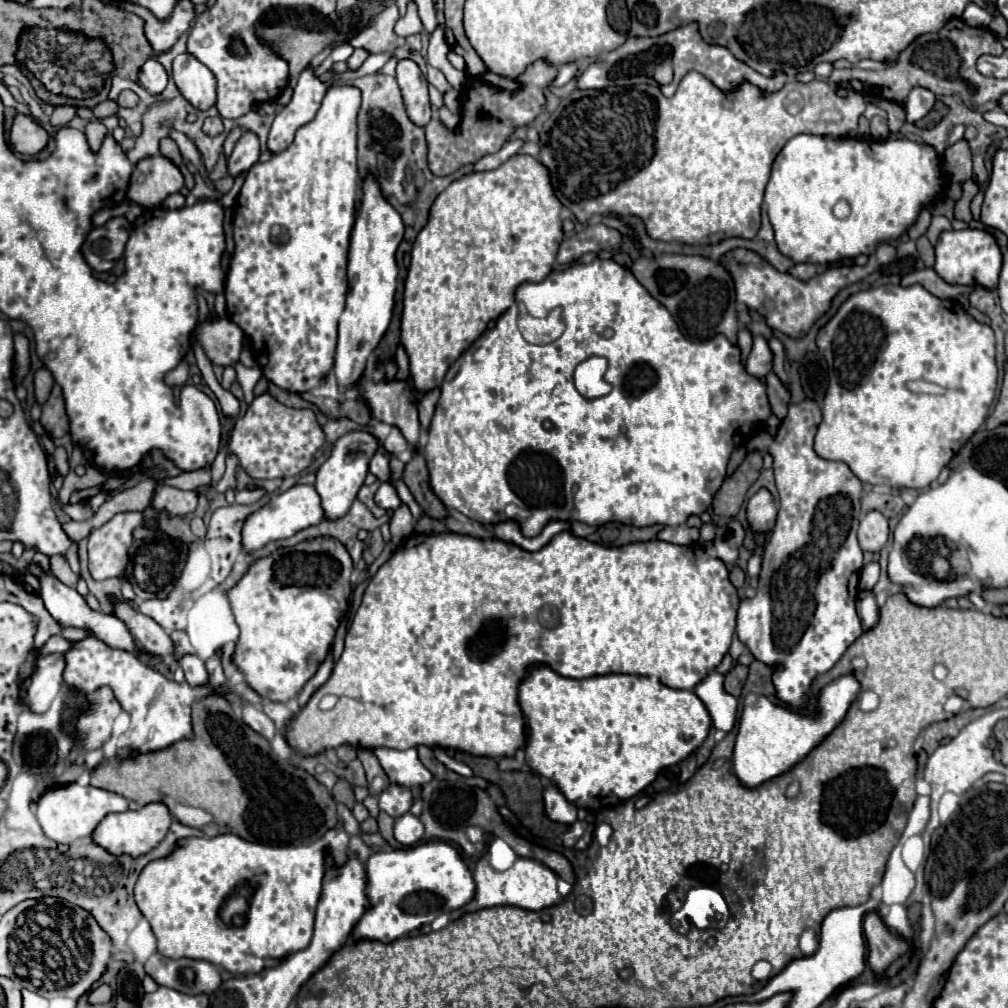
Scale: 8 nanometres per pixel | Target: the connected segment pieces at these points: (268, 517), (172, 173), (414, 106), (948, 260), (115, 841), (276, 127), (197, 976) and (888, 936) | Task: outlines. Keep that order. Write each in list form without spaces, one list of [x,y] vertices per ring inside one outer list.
[[[297,483],[291,489],[287,489],[279,495],[273,495],[267,505],[263,505],[259,511],[249,515],[249,519],[245,521],[245,527],[243,527],[243,547],[245,547],[245,551],[251,553],[269,541],[287,539],[287,537],[295,535],[297,531],[317,525],[321,521],[325,521],[325,511],[321,507],[321,499],[319,499],[319,493],[315,491],[315,485]]]
[[[155,155],[151,159],[141,159],[131,175],[127,199],[139,203],[143,207],[159,207],[165,197],[179,193],[185,185],[185,179],[163,155]]]
[[[399,59],[397,61],[397,83],[401,87],[409,119],[413,123],[425,127],[431,119],[427,79],[413,59]]]
[[[981,229],[943,231],[935,245],[935,271],[939,277],[953,285],[983,285],[995,289],[1001,269],[1001,251],[995,239]]]
[[[149,803],[141,807],[141,811],[123,811],[123,813],[111,813],[107,815],[93,831],[91,839],[93,843],[99,843],[107,853],[111,855],[129,855],[129,857],[141,857],[147,855],[151,849],[155,849],[163,837],[169,831],[173,817],[161,803]]]
[[[307,67],[301,71],[299,81],[293,89],[291,101],[283,107],[281,113],[277,113],[277,117],[271,125],[271,133],[269,133],[269,141],[267,141],[269,151],[281,153],[283,149],[287,149],[293,143],[295,131],[315,117],[315,113],[321,105],[321,99],[327,93],[331,81],[347,79],[347,73],[335,73],[333,69],[329,69],[329,73],[331,73],[331,79],[321,81],[315,75],[315,67]]]
[[[153,953],[147,959],[145,971],[159,985],[165,985],[175,991],[189,993],[189,995],[211,993],[221,985],[221,973],[209,961],[169,959],[159,953]]]
[[[869,913],[865,917],[865,937],[869,943],[869,965],[873,971],[881,973],[893,959],[897,959],[901,953],[905,953],[909,947],[903,939],[887,931],[881,917],[877,913]]]

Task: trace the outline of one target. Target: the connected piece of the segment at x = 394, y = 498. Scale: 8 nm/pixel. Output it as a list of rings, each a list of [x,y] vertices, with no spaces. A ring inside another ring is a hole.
[[[383,481],[381,487],[379,487],[377,493],[375,493],[375,503],[377,503],[379,507],[383,507],[383,509],[397,509],[397,507],[401,505],[401,499],[399,499],[395,487],[393,487],[391,483]]]

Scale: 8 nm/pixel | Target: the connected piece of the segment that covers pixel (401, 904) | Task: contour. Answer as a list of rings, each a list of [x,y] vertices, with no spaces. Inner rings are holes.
[[[443,841],[419,843],[399,851],[373,853],[365,863],[365,895],[369,907],[353,927],[353,941],[371,939],[393,943],[403,933],[431,923],[443,909],[459,909],[475,895],[473,875],[459,851]]]

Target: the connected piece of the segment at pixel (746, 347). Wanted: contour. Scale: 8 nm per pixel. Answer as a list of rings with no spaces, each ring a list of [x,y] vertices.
[[[741,327],[739,333],[737,333],[737,345],[739,345],[739,349],[741,349],[743,359],[745,359],[747,353],[751,351],[751,343],[753,343],[753,335],[751,335],[751,331],[747,331],[745,327]]]

